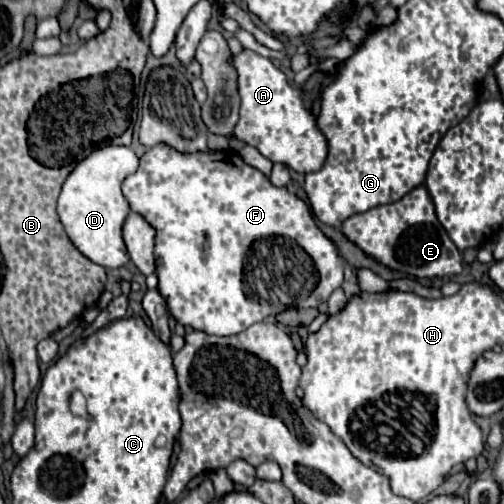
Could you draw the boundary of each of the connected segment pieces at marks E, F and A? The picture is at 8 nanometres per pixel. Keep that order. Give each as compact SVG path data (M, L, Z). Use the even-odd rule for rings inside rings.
M418 185L418 189L412 189L396 203L378 205L366 213L348 217L342 225L342 233L366 255L404 275L446 277L462 271L462 255L436 219L426 185Z
M154 145L140 157L140 167L122 181L122 193L130 209L140 213L156 231L158 291L170 315L184 327L208 335L236 335L260 321L260 305L262 315L268 305L272 315L278 315L290 307L304 309L302 303L310 295L310 307L318 307L342 285L344 265L338 247L314 223L308 205L286 187L274 187L262 171L250 167L232 151L228 157L216 151L178 153L170 145Z
M244 49L232 59L238 71L238 91L242 99L239 121L234 136L244 143L256 147L264 157L274 163L284 163L296 173L312 173L322 169L328 157L328 141L318 131L314 115L302 105L300 91L294 89L286 75L272 65L270 59Z

